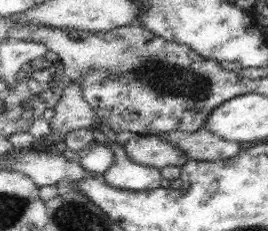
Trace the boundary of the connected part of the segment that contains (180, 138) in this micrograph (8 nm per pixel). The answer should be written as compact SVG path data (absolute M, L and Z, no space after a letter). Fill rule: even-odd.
M205 130L196 133L170 131L157 137L184 151L190 160L218 161L236 157L240 153L240 145L237 142L221 139L220 136Z

